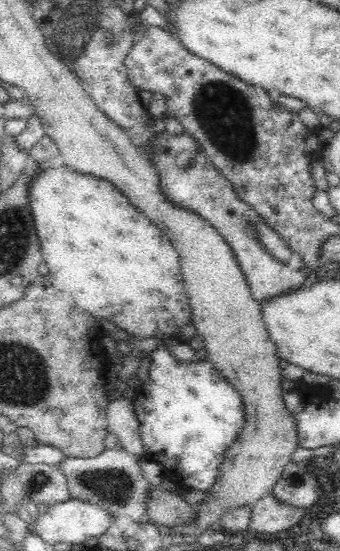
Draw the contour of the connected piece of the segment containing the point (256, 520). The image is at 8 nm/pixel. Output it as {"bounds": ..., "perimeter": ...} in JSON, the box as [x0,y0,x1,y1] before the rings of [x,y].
{"bounds":[247,493,305,533],"perimeter":[[[273,493],[258,499],[251,506],[251,517],[247,529],[261,533],[279,533],[299,523],[305,515],[305,508],[278,502]]]}

